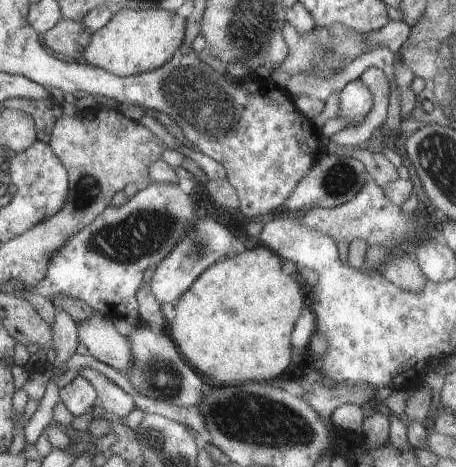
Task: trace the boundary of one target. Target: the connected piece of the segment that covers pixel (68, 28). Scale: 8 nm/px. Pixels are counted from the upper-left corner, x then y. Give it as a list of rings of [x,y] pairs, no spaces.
[[[62,17],[41,36],[42,43],[52,52],[82,63],[85,60],[85,48],[91,41],[92,33],[82,22]]]

